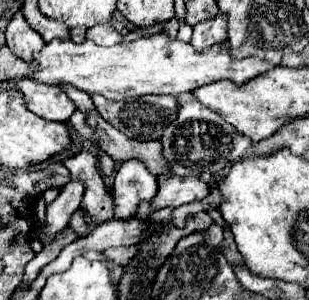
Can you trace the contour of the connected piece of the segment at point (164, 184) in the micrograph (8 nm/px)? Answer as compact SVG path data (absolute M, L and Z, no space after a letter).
M159 176L157 184L159 184L159 190L157 190L155 198L151 200L153 210L177 208L181 204L189 204L193 200L203 200L205 196L209 196L207 182L193 178L193 176L189 176L189 178Z

